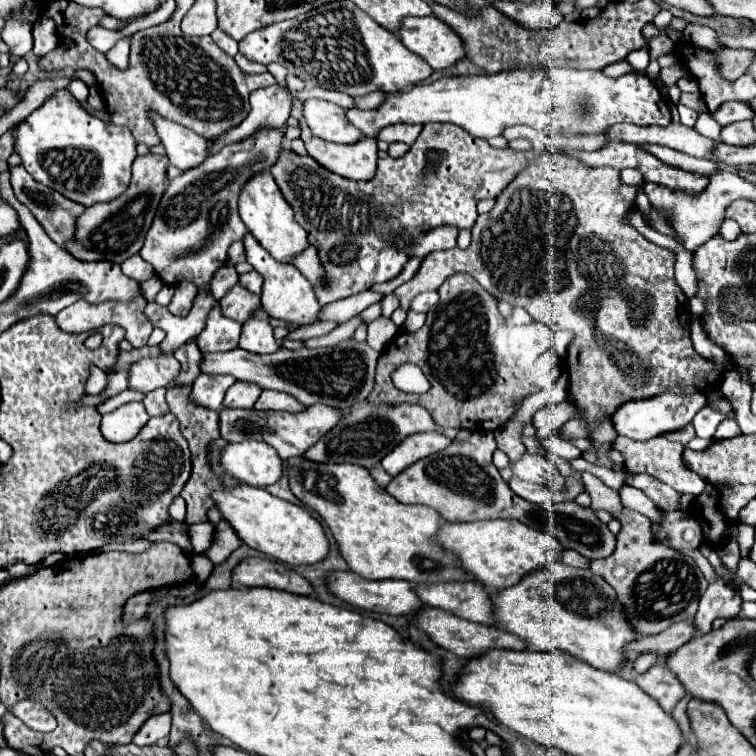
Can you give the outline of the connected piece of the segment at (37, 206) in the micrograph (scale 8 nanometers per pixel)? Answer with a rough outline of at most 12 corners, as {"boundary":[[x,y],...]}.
{"boundary":[[23,166],[11,168],[11,186],[47,236],[61,248],[75,240],[85,212],[39,184]]}

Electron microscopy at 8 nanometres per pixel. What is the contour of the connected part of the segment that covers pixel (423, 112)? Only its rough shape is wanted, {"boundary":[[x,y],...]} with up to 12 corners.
{"boundary":[[509,70],[447,76],[347,120],[451,122],[477,138],[525,124],[601,134],[669,126],[641,72]]}

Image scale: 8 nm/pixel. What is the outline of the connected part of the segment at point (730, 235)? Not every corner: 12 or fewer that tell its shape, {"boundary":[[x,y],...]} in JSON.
{"boundary":[[727,218],[719,230],[727,240],[735,240],[741,234],[737,222]]}

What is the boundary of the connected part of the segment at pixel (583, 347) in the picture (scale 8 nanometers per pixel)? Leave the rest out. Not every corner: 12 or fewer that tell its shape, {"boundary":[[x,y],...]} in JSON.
{"boundary":[[549,150],[431,252],[403,310],[471,274],[571,330],[583,458],[633,396],[709,390],[675,256],[625,220],[639,188]]}

